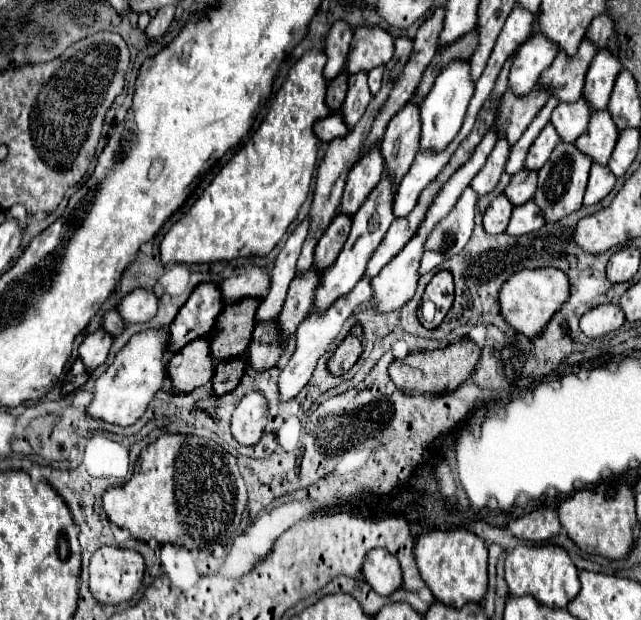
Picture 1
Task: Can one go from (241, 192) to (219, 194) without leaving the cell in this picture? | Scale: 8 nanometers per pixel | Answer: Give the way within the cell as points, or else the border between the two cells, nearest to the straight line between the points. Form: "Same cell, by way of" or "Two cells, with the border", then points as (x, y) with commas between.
Same cell, by way of (232, 201)

